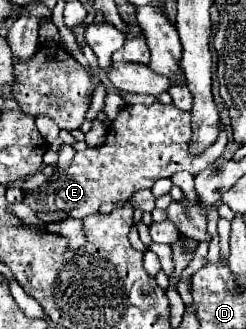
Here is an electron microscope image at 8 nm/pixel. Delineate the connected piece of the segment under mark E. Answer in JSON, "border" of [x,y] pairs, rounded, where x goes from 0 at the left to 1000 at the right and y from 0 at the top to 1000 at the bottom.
{"border":[[[626,310],[618,322],[577,322],[577,316],[504,322],[488,334],[488,347],[463,359],[415,450],[350,450],[341,462],[309,462],[276,517],[220,517],[220,529],[203,529],[203,535],[154,523],[154,529],[106,541],[89,559],[89,578],[106,590],[98,614],[171,663],[179,681],[260,669],[285,657],[350,663],[366,650],[390,650],[407,620],[423,620],[423,614],[512,614],[553,578],[618,571],[642,541],[691,541],[699,529],[715,529],[732,517],[756,517],[789,535],[813,529],[821,517],[837,517],[837,505],[862,505],[902,474],[902,462],[919,450],[919,383],[911,383],[911,371],[894,371],[886,426],[805,474],[780,474],[764,456],[772,419],[780,419],[780,347],[772,340],[740,340],[740,334],[707,328],[699,316],[675,322],[650,310]]]}

